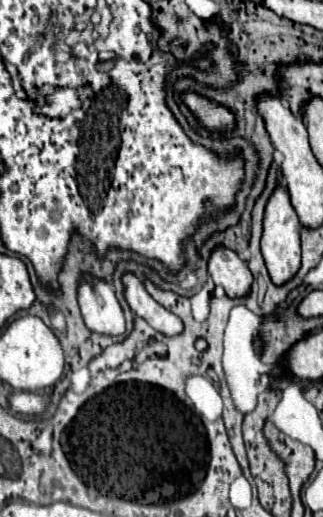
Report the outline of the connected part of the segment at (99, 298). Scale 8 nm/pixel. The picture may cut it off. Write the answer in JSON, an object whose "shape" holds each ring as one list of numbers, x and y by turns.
{"shape":[[84,279,78,289,78,303,84,323,90,331,100,335,124,335,126,321,122,307,108,283]]}

